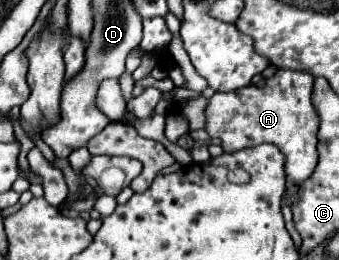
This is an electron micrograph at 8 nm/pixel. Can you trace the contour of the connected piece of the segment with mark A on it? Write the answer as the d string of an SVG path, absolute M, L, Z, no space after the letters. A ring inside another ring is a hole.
M277 70L273 78L265 80L265 86L245 86L233 92L215 92L205 106L205 132L211 138L221 140L225 152L237 152L263 142L275 144L285 156L287 192L285 204L297 202L299 186L313 174L317 166L317 126L319 118L311 102L313 76L305 72Z

